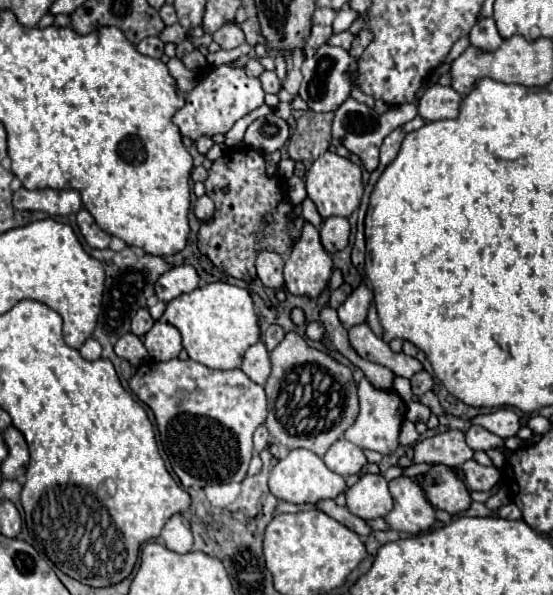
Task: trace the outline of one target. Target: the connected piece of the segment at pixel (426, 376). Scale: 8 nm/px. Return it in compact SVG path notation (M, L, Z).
M426 369L418 371L418 373L410 379L410 383L412 383L412 393L414 393L414 395L426 393L426 391L430 391L432 385L434 385L434 381L432 381L432 377L430 377L430 373L428 373Z

